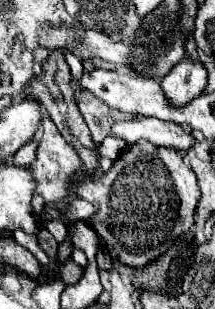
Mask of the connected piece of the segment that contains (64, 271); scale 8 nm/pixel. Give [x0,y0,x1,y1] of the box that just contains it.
[59,258,85,284]

